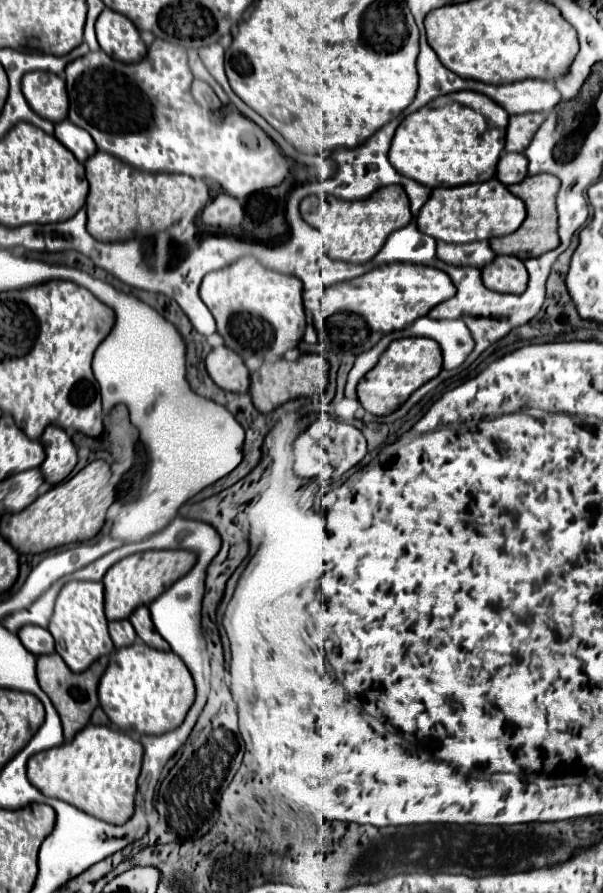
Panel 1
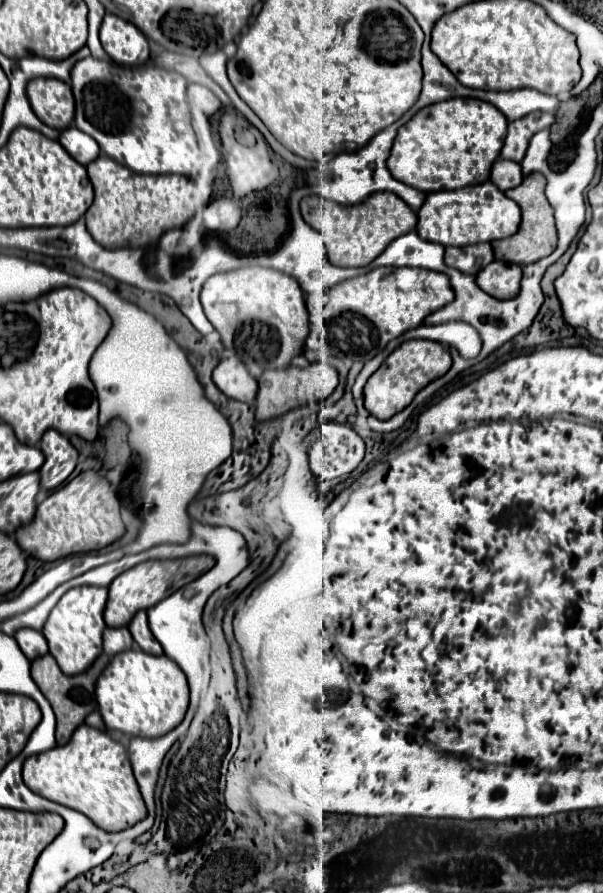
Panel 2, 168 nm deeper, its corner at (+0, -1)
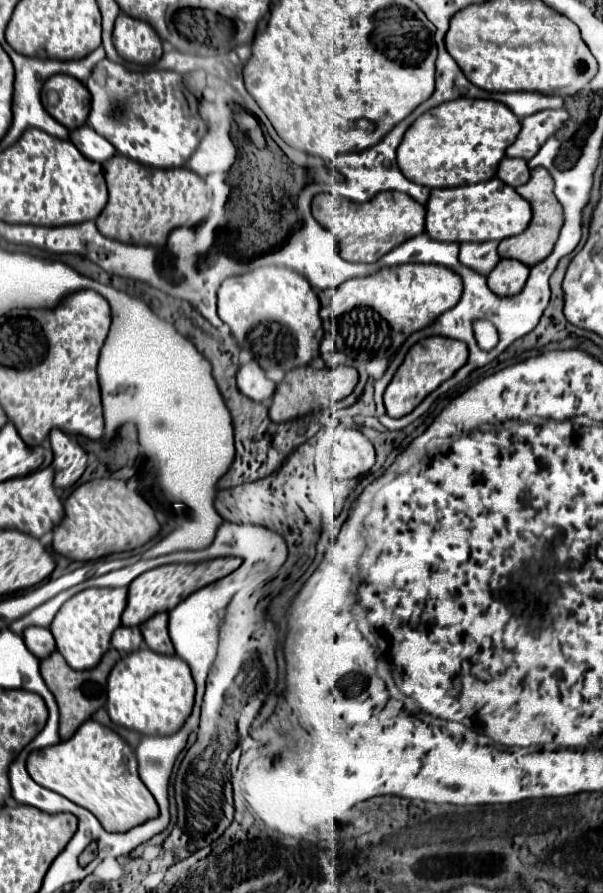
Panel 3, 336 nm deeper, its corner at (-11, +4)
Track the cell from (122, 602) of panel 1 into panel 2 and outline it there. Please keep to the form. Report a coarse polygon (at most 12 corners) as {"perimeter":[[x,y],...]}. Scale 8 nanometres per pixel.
{"perimeter":[[214,558],[146,560],[116,576],[106,624],[138,610],[202,576]]}

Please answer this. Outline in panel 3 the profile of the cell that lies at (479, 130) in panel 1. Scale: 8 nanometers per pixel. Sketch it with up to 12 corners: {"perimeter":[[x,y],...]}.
{"perimeter":[[499,101],[441,103],[397,165],[429,189],[489,181],[515,141]]}

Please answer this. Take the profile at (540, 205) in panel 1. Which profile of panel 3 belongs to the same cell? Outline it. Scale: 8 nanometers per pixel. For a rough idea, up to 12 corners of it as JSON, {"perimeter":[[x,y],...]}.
{"perimeter":[[541,167],[517,187],[533,219],[499,257],[533,267],[553,251],[563,207]]}

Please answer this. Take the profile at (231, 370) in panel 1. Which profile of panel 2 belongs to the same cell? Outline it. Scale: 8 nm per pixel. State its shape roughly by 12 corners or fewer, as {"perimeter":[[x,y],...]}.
{"perimeter":[[236,356],[222,358],[212,380],[220,392],[250,404],[258,384]]}

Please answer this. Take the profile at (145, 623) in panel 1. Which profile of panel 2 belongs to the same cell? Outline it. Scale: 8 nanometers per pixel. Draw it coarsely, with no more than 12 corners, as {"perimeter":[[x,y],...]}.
{"perimeter":[[144,610],[132,618],[128,630],[144,652],[162,656],[160,642],[148,628]]}

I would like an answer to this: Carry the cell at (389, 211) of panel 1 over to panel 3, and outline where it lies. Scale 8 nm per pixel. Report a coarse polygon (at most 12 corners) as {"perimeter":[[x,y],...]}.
{"perimeter":[[397,191],[365,203],[313,197],[345,261],[375,263],[423,233],[425,207]]}

